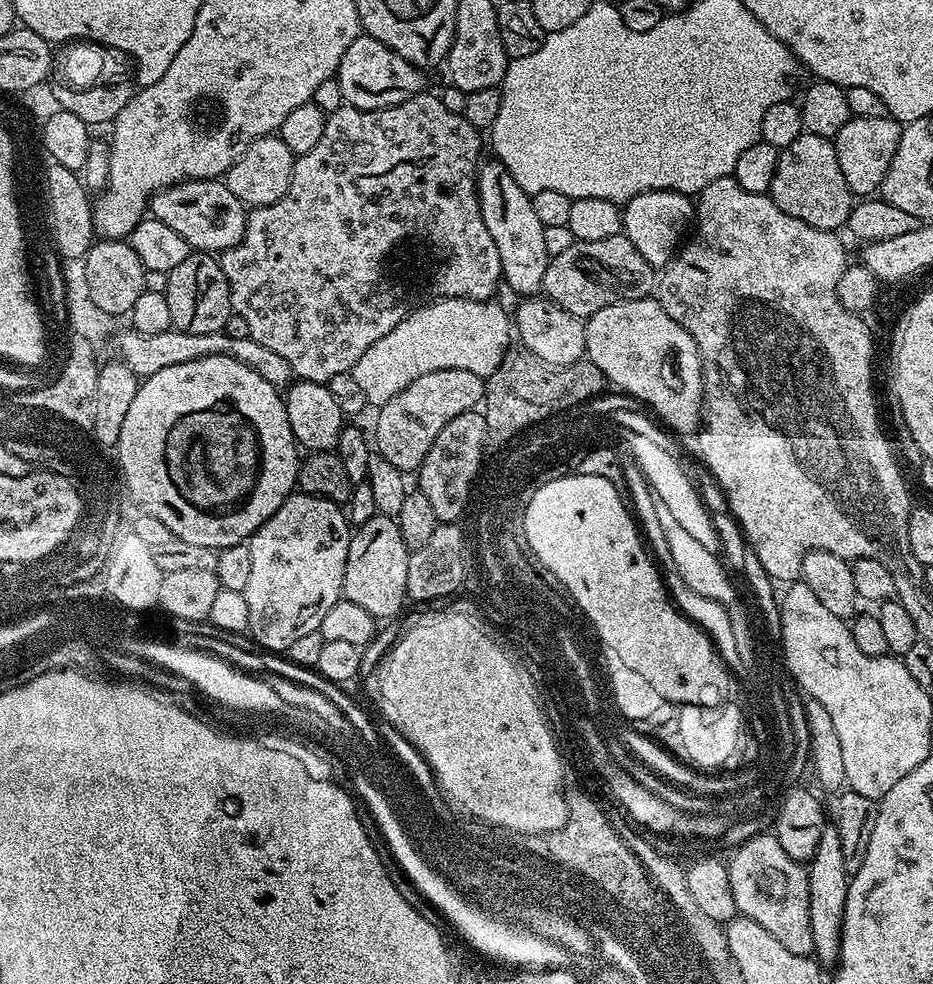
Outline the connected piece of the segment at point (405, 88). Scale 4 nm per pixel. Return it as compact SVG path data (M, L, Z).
M362 34L350 42L350 50L342 54L342 62L334 79L340 83L345 105L362 110L378 110L398 106L398 102L406 102L406 98L414 98L419 92L425 91L424 76L425 73L406 62L406 58L382 46L382 42L373 36Z

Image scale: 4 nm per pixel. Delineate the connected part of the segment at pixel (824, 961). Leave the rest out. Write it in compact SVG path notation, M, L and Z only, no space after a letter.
M835 826L825 827L822 842L818 842L818 850L812 855L807 865L808 893L810 894L810 930L814 933L814 956L821 965L835 965L840 958L840 943L844 930L844 907L848 893L850 874L846 870L846 858L842 858L842 838L838 836Z

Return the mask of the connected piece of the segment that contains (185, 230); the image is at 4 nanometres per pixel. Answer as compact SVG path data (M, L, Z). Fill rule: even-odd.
M223 179L183 180L180 184L171 184L153 194L150 201L151 219L166 222L182 238L186 238L189 249L209 254L219 254L228 248L238 246L246 230L246 205L224 185Z

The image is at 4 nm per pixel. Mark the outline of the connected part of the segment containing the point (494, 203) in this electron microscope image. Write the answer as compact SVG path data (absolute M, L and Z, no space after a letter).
M495 158L487 160L485 159L476 169L476 189L480 199L482 222L486 222L486 230L490 230L490 238L494 238L494 242L498 246L500 275L503 283L509 284L517 292L517 297L531 298L543 289L546 266L550 259L546 254L544 227L542 222L538 222L534 202L529 192L522 190L522 186L518 186L518 182L514 182L510 170L506 170L502 161Z

